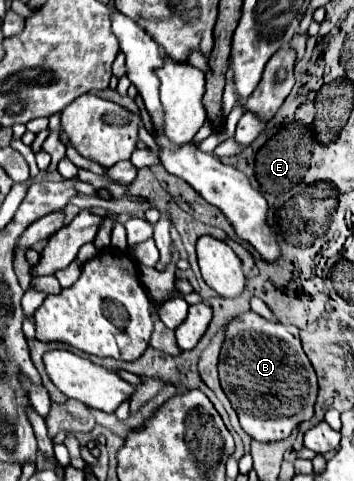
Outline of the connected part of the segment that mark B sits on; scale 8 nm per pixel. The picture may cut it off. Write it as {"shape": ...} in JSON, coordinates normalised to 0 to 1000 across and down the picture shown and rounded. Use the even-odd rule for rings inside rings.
{"shape":[[[692,649],[669,657],[641,678],[641,703],[619,744],[619,786],[636,819],[647,823],[658,848],[675,861],[681,890],[732,919],[782,919],[822,906],[833,890],[890,865],[895,836],[895,778],[850,719],[845,682],[805,678],[794,669],[760,669],[720,649]]]}

